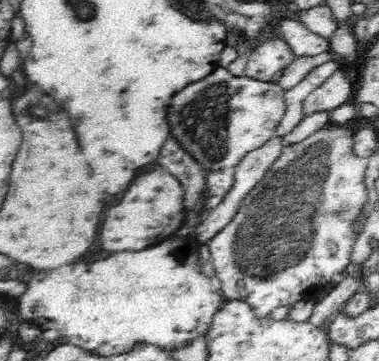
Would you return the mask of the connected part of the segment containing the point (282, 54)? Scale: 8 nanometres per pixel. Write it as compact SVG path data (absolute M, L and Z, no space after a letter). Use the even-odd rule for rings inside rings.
M280 36L261 43L247 57L245 75L271 82L277 71L284 71L297 58L293 49Z

